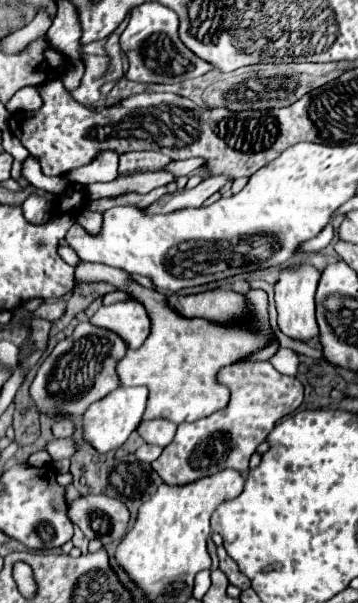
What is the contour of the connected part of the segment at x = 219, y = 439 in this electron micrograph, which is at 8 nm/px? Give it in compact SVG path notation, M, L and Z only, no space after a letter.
M242 361L220 371L218 379L230 387L230 403L196 423L178 425L176 437L162 449L162 455L152 463L152 469L168 485L192 483L226 467L246 471L256 447L268 437L274 425L294 413L302 403L302 383L296 377L278 373L270 361Z

